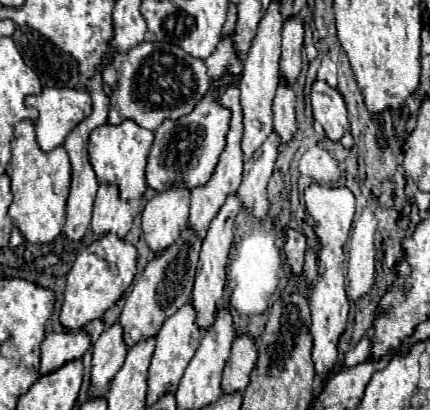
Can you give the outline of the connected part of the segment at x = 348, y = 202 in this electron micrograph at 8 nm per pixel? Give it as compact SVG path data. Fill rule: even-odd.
M310 183L304 191L306 201L306 213L314 219L314 233L320 241L318 249L318 279L312 287L310 295L310 311L312 311L312 327L310 333L314 337L314 349L312 359L318 373L330 373L336 357L338 357L338 337L346 329L348 319L348 299L344 289L344 243L348 239L354 211L356 211L356 199L348 187L326 187L320 183Z

